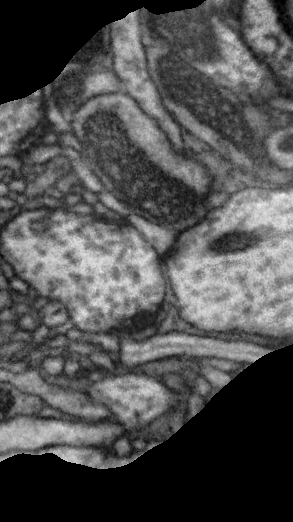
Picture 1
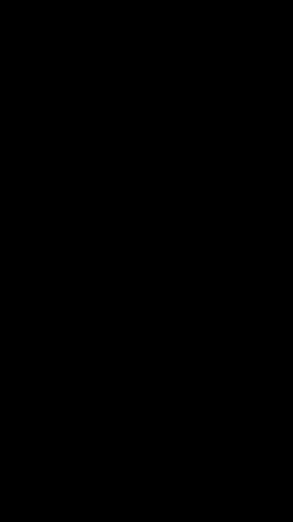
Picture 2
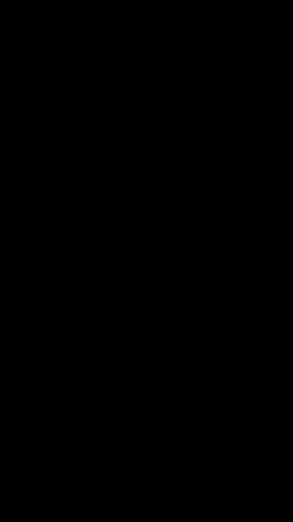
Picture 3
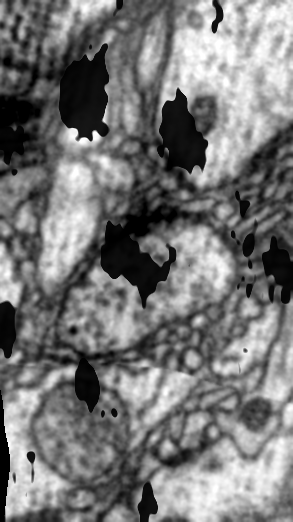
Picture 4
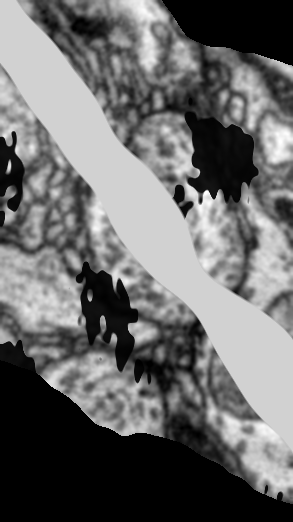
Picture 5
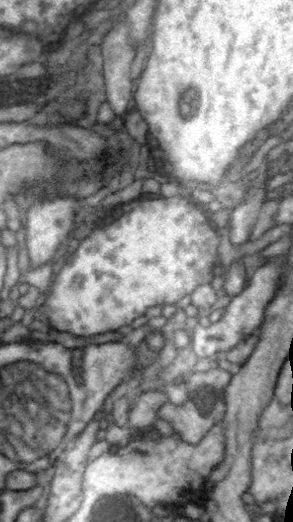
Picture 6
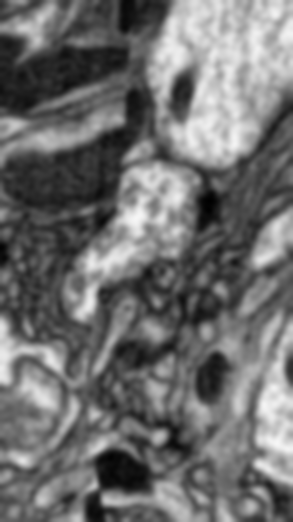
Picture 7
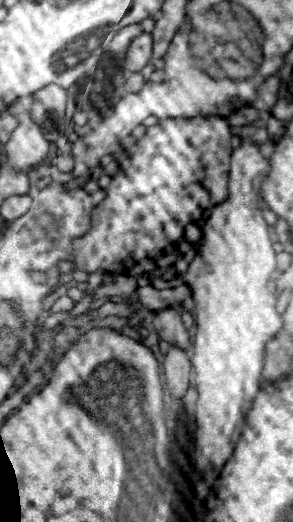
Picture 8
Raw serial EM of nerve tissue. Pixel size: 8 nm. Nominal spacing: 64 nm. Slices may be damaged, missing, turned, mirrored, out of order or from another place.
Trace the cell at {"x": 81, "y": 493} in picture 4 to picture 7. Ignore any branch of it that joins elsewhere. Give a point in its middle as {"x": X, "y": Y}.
{"x": 3, "y": 476}

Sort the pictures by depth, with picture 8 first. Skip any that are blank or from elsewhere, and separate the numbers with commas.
8, 5, 4, 6, 1, 7

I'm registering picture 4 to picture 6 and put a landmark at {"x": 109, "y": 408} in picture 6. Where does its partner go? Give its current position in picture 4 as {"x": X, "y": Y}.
{"x": 165, "y": 427}

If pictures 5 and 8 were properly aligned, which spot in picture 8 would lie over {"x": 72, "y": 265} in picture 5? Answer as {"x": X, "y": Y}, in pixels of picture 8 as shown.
{"x": 196, "y": 248}

